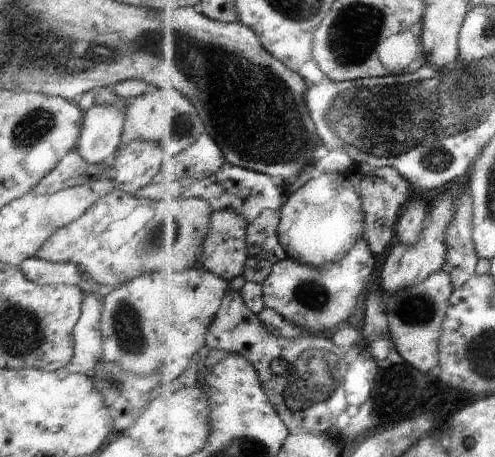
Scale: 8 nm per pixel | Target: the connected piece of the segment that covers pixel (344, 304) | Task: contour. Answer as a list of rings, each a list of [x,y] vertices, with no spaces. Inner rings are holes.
[[[365,239],[335,268],[315,268],[315,265],[303,264],[289,256],[273,267],[271,276],[263,284],[266,306],[309,330],[335,330],[355,314],[371,276],[379,268],[379,260]]]

